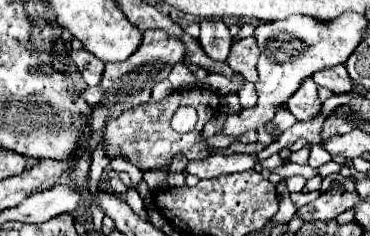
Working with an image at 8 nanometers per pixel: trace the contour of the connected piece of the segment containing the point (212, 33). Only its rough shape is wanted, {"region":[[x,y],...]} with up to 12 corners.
{"region":[[222,20],[200,22],[200,46],[226,60],[232,36]]}

